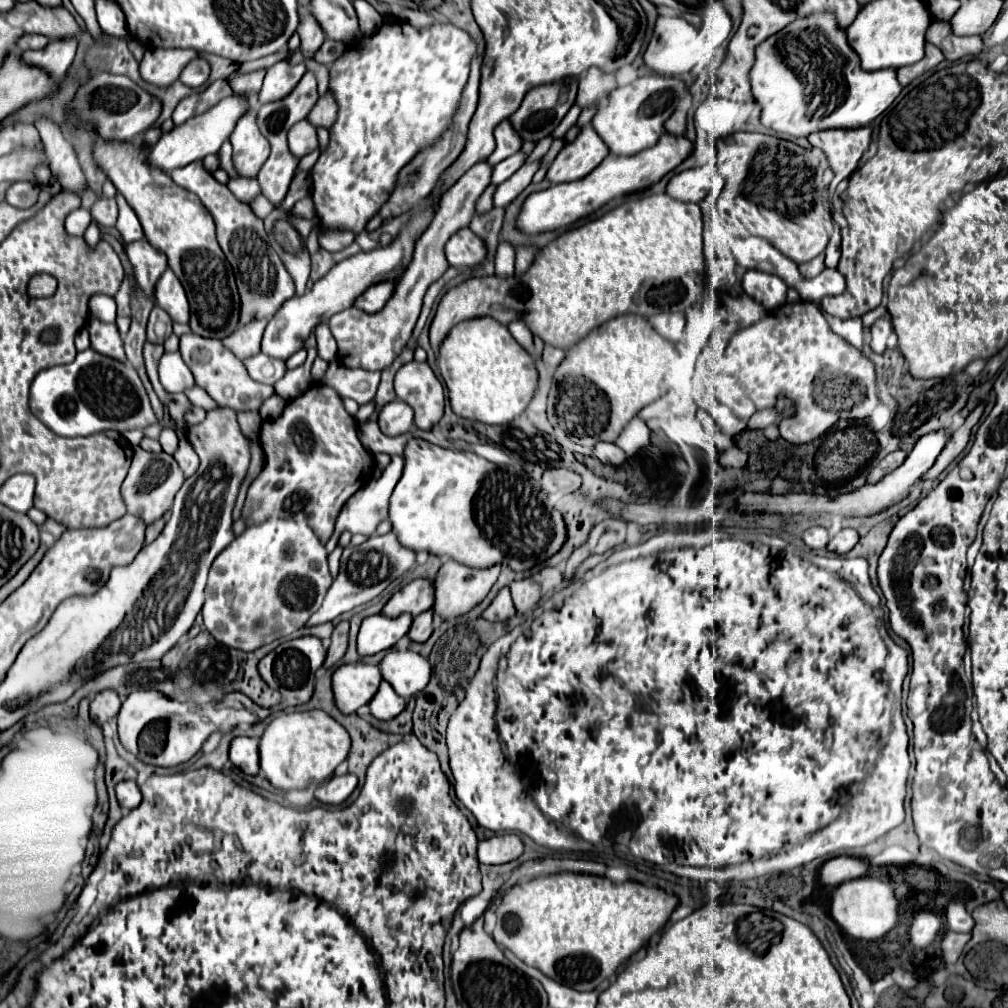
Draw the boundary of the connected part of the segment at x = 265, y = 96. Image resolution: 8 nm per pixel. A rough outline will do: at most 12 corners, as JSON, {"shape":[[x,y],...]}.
{"shape":[[279,62],[265,74],[259,102],[285,98],[307,72],[305,62]]}

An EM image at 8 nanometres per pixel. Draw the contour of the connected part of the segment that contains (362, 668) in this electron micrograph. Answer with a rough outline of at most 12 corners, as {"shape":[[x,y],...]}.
{"shape":[[355,662],[333,674],[335,704],[357,712],[375,696],[381,670]]}

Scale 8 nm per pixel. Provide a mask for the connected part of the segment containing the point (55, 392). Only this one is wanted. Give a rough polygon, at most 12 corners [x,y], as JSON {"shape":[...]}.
{"shape":[[91,348],[41,370],[33,414],[59,436],[159,424],[131,364]]}

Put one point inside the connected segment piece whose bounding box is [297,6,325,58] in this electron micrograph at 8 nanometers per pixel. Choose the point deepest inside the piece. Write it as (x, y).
(312, 36)

